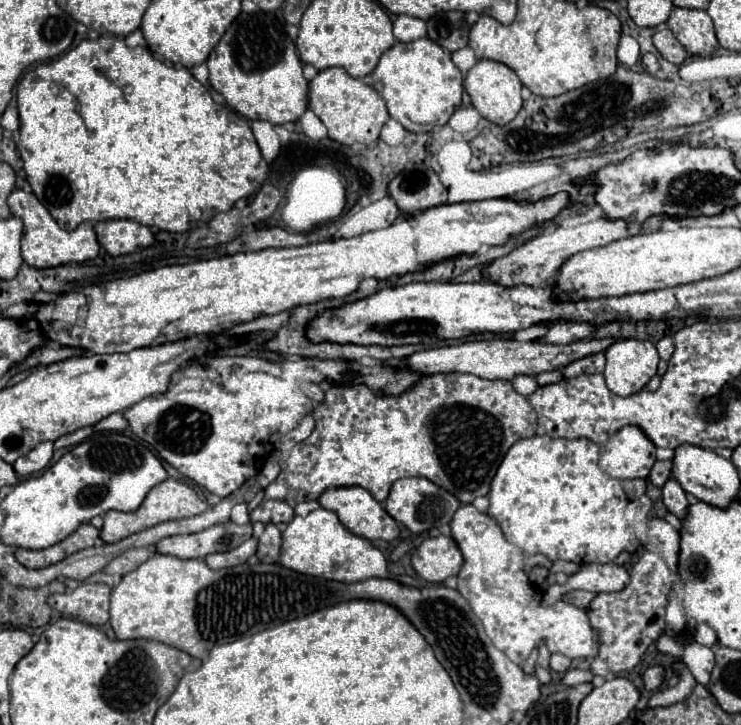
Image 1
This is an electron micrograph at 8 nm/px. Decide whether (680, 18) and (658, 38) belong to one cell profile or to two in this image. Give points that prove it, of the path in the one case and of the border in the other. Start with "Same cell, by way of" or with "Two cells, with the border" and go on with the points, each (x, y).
Two cells, with the border (665, 25), (673, 32), (673, 35), (675, 35), (677, 41), (679, 41), (679, 43), (683, 45), (685, 51), (688, 53), (688, 56)

